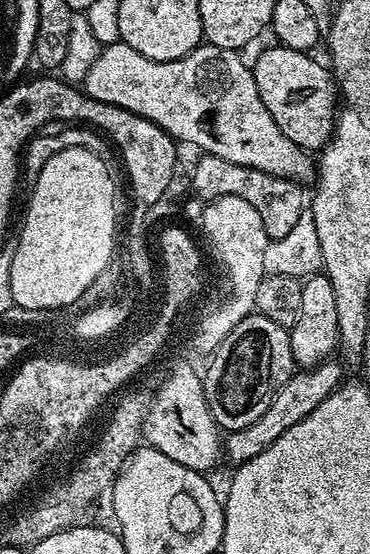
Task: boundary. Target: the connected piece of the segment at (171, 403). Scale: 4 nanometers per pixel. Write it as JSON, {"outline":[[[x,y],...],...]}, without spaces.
{"outline":[[[177,363],[170,369],[165,384],[158,389],[153,404],[148,404],[143,416],[143,439],[148,446],[159,449],[159,453],[167,453],[171,461],[202,473],[209,473],[217,458],[222,458],[223,435],[205,401],[202,376],[193,372],[191,364]]]}

